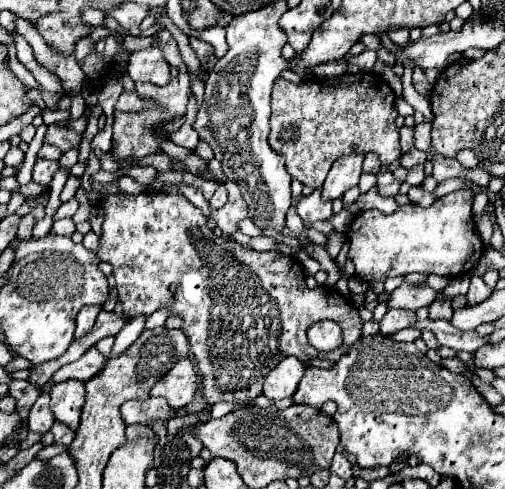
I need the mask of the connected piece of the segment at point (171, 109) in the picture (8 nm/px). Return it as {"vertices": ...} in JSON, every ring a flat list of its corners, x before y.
{"vertices":[[162,29,154,37,155,42,152,45,161,49,169,65,179,70,179,77,172,78,165,87,155,86,149,82,135,83,137,95,139,95,141,99,149,101,151,105,145,107,145,109,141,109,141,111,135,111,135,113,115,111,113,141,111,141,109,157,119,163,119,169,135,167,135,165,139,165,139,159,143,159,143,157,147,157,147,155,153,155,153,153,161,153,159,141,169,141,169,137,171,137,171,133,167,133,167,131,163,129,163,125,165,125,167,121,175,121,175,119,179,119,179,117,185,115,187,101,189,101,189,95,191,95,191,79,189,79,187,67,181,58,177,42,166,29]]}

